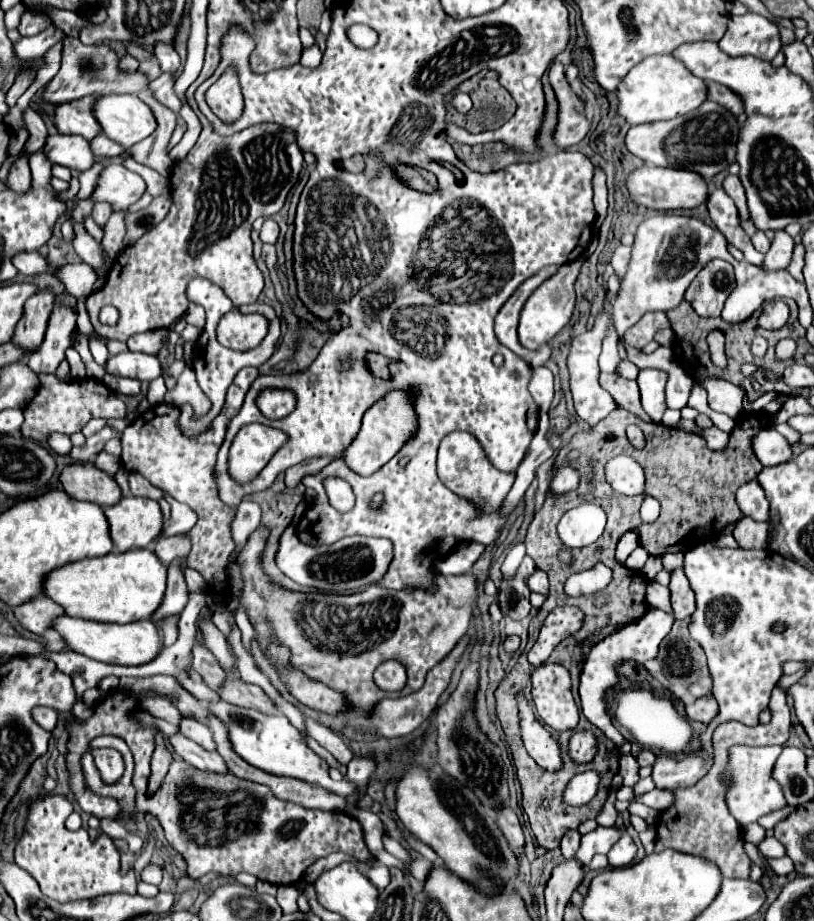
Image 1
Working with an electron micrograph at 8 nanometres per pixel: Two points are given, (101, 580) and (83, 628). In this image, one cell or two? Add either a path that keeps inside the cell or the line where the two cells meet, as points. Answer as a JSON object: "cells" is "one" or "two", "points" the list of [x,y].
{"cells":"two","points":[[64,614],[93,621],[102,621],[103,623],[120,624],[151,618]]}

